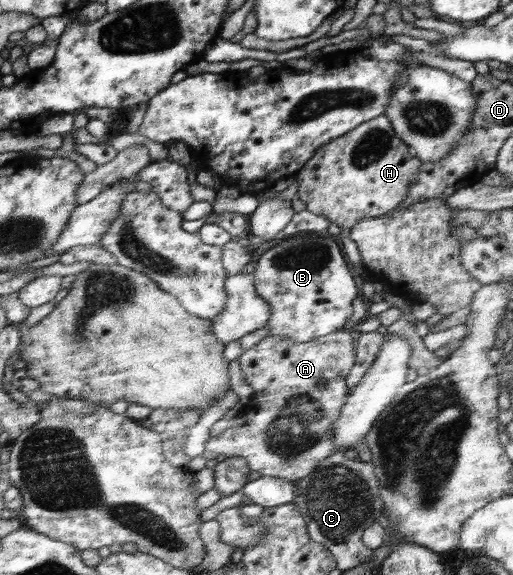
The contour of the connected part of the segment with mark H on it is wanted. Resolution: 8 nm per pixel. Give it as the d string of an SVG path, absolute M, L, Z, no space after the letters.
M379 116L345 133L344 136L331 140L315 152L312 159L301 168L298 177L295 178L295 180L299 179L299 191L296 198L305 203L307 211L327 218L340 228L352 228L365 218L385 216L400 207L402 201L408 196L408 189L411 188L412 181L419 176L419 171L421 171L420 159L413 154L411 147L397 135L390 119Z

